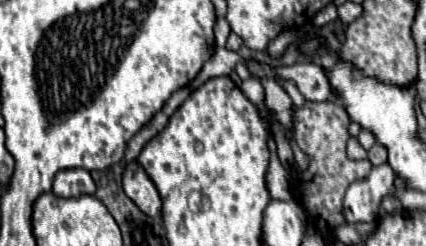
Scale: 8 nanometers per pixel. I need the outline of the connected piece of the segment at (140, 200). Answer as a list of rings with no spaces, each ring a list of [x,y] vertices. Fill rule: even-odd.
[[[134,160],[128,162],[124,166],[124,174],[122,174],[122,186],[126,196],[148,216],[158,216],[162,202],[160,202],[160,194],[154,186],[154,182],[150,180],[150,176],[144,172],[144,168]]]

